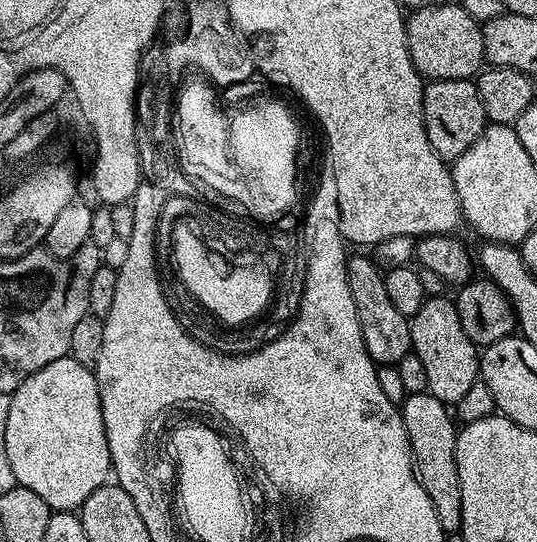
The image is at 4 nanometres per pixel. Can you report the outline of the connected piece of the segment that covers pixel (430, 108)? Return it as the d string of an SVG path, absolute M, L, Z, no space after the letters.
M472 79L435 80L426 83L423 94L423 118L431 146L446 162L458 160L463 150L467 150L467 146L471 146L471 142L475 142L475 138L479 138L481 131L487 127L479 90Z

